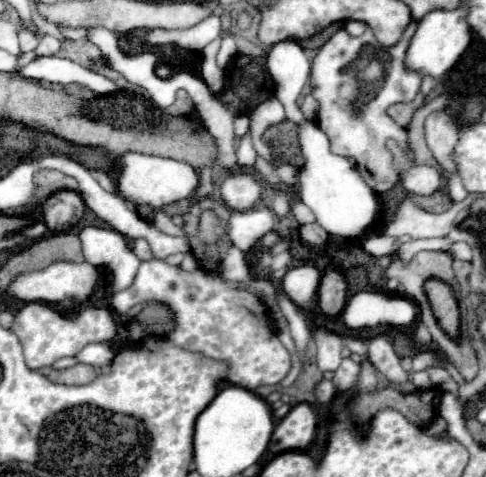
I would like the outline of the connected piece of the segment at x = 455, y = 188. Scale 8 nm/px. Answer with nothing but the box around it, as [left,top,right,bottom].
[444,173,468,201]

